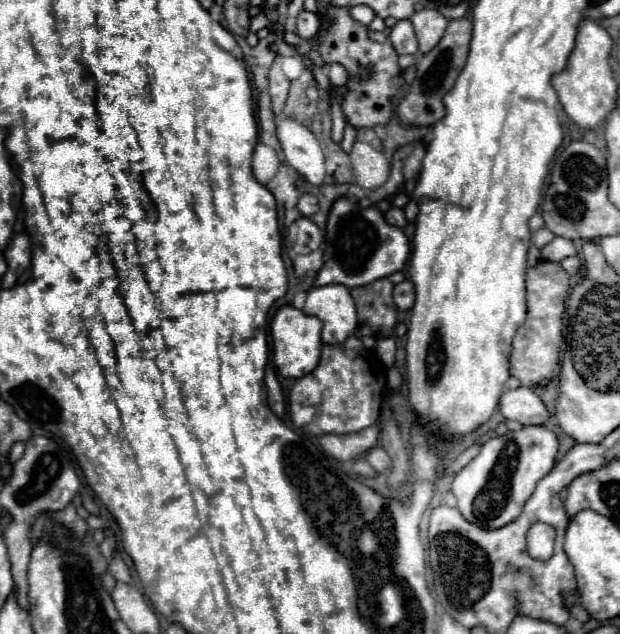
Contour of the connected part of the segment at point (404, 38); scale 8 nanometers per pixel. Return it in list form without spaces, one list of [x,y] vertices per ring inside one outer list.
[[[398,21],[390,33],[390,41],[396,49],[398,55],[408,55],[408,53],[418,53],[418,41],[416,41],[416,35],[414,35],[414,29],[412,29],[412,23],[410,21]]]

